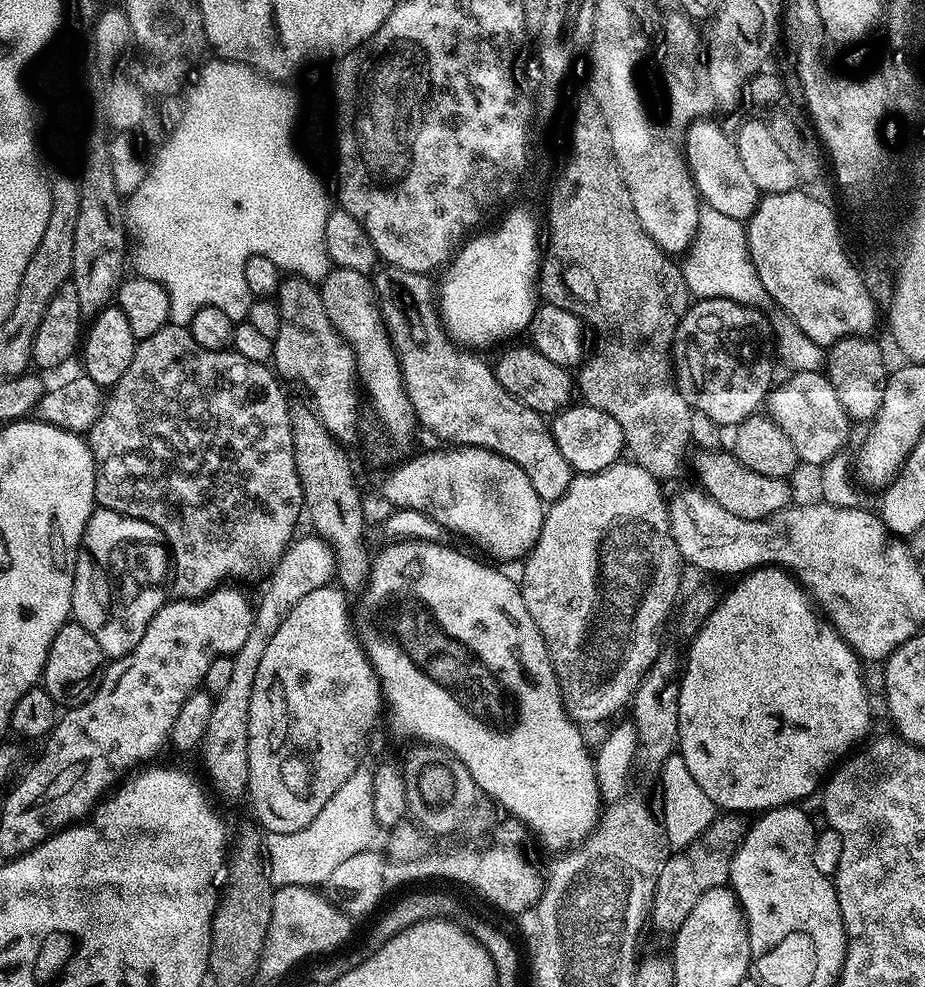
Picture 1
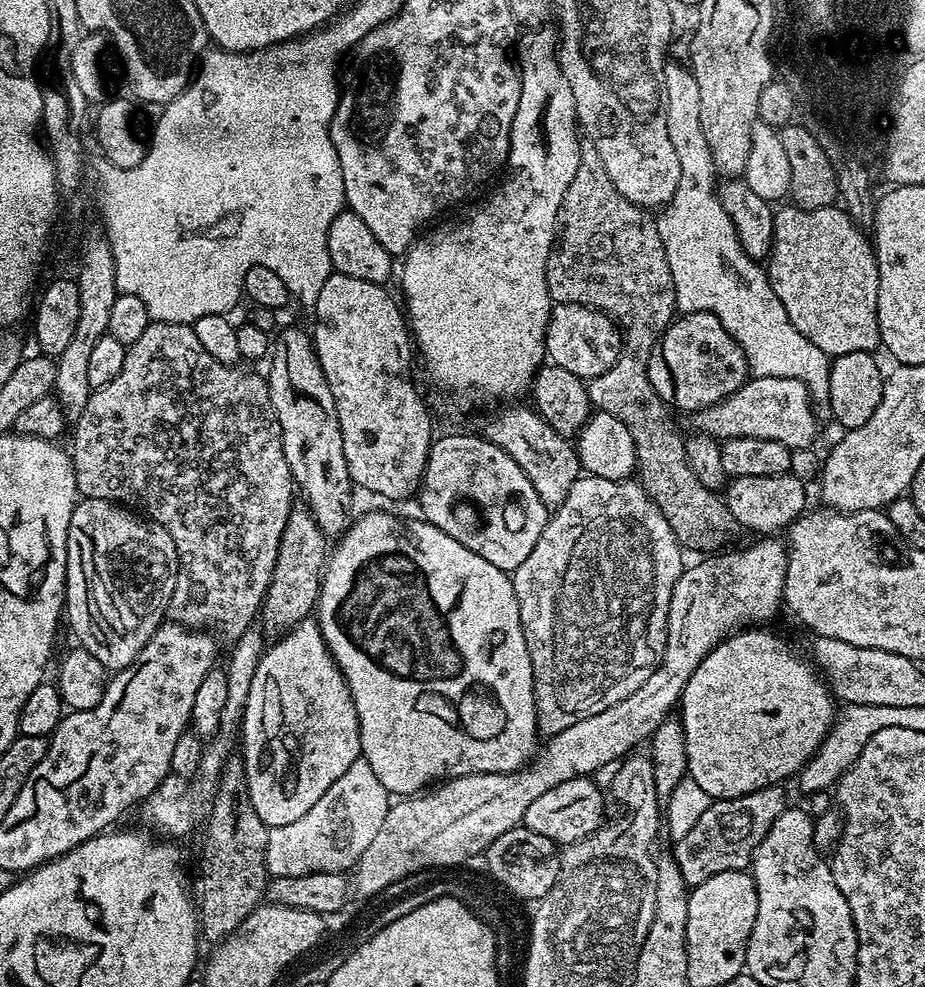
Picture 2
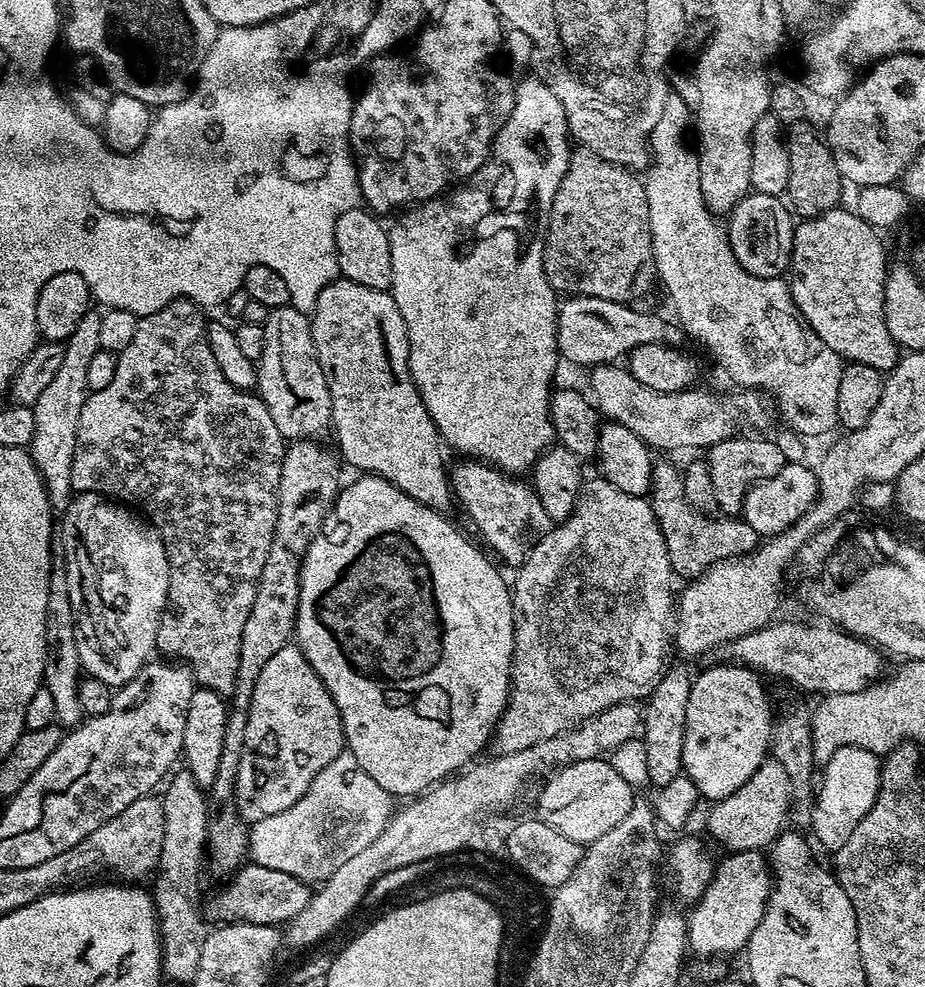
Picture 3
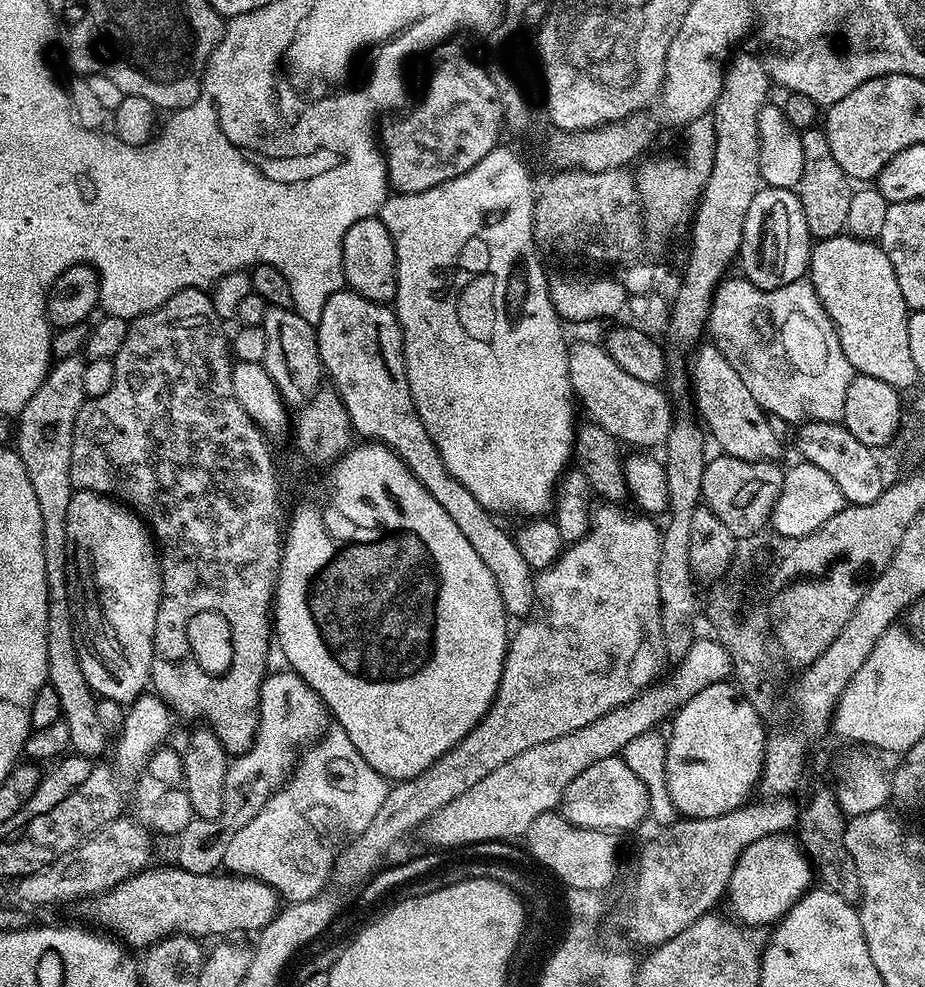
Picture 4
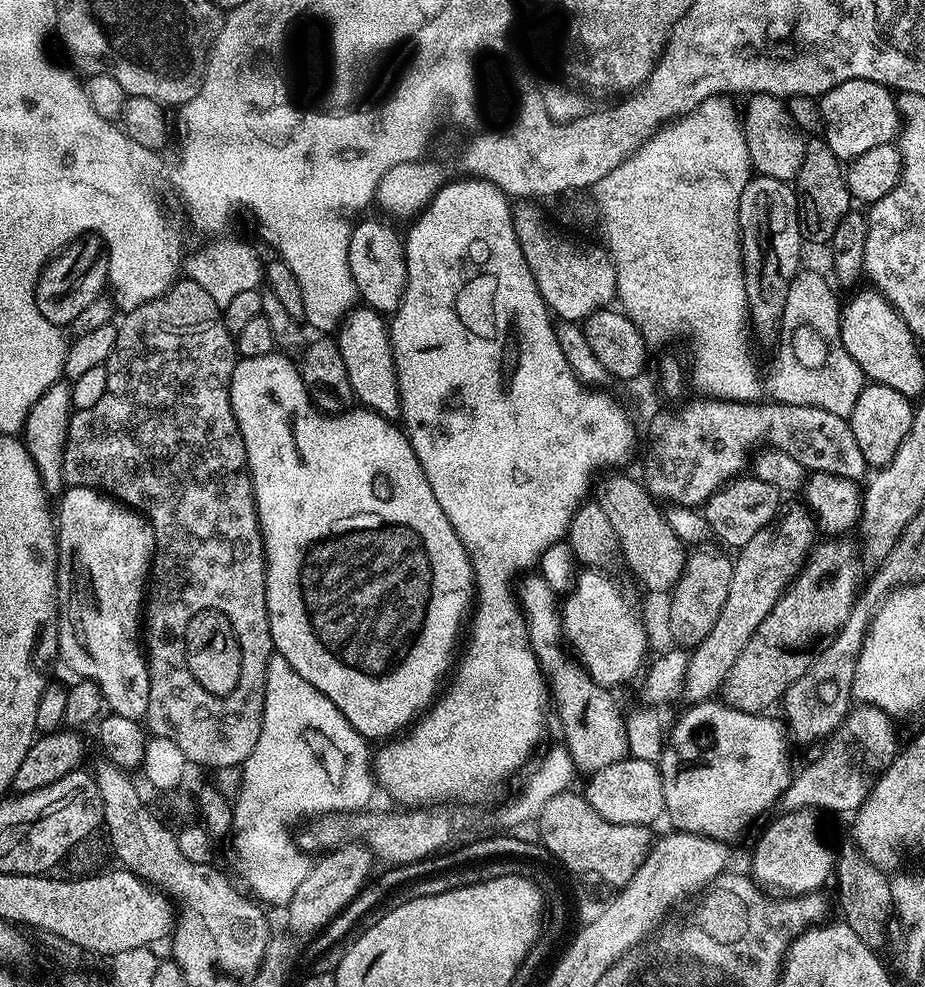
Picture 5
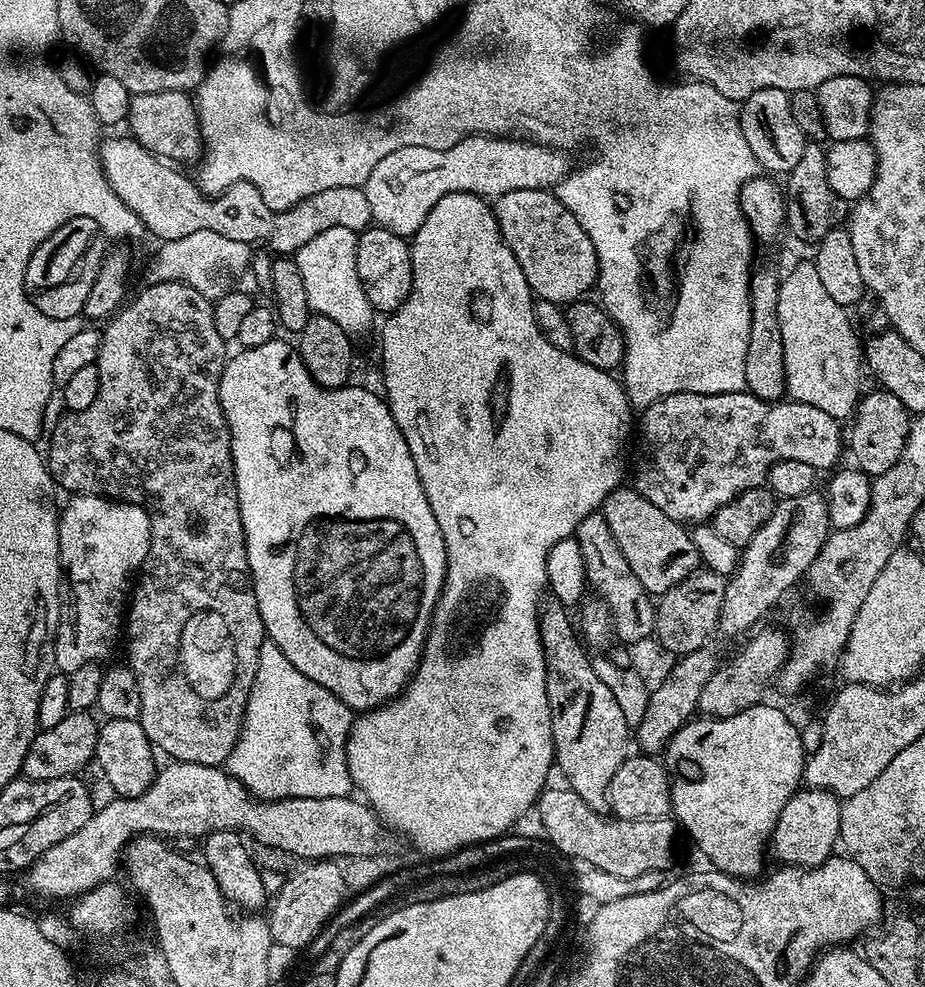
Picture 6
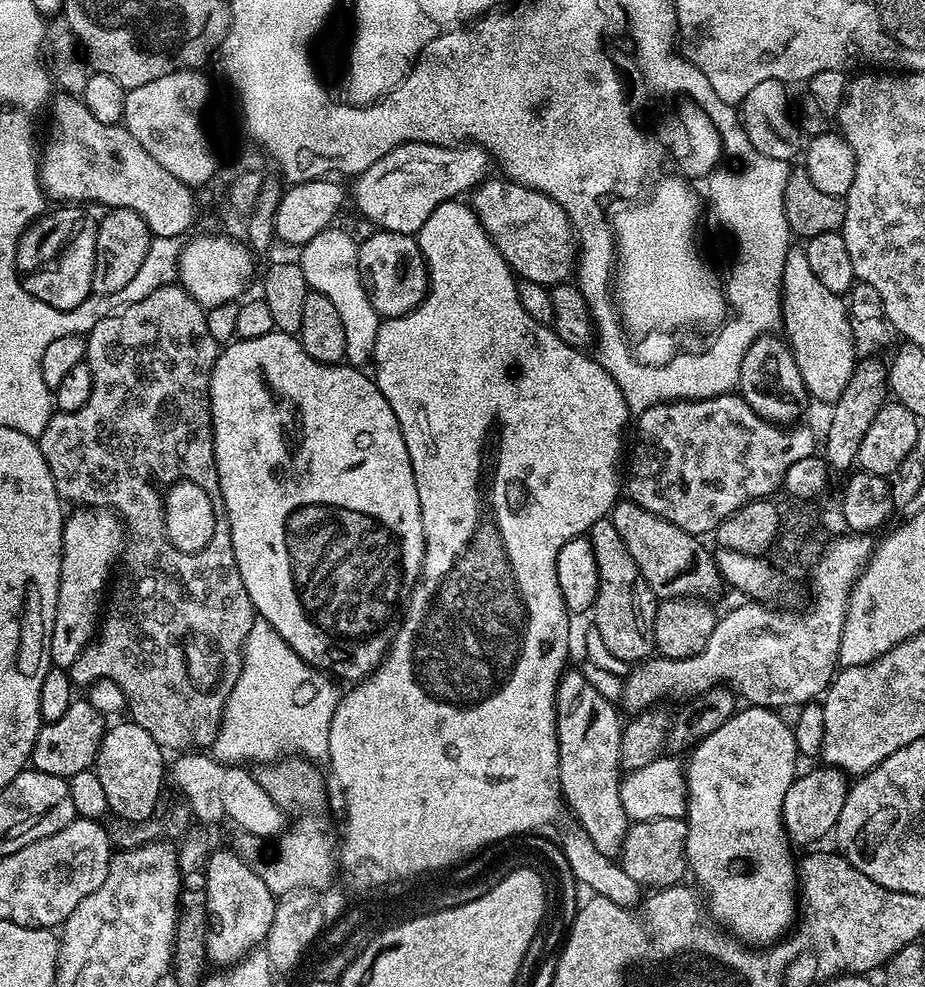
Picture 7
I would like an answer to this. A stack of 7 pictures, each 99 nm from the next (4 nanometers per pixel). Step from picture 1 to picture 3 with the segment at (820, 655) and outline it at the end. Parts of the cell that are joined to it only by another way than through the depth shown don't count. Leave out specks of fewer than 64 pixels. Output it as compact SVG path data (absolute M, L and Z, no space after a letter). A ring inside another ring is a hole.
M720 664L716 667L706 669L692 681L682 748L683 775L692 780L699 795L708 802L726 798L734 794L738 786L752 780L753 774L769 759L774 723L772 704L768 701L768 692L759 672L739 665Z

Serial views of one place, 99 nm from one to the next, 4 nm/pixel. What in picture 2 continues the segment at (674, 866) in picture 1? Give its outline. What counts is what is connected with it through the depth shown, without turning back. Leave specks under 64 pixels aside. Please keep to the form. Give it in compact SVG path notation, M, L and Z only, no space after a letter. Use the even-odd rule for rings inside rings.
M773 786L738 798L713 800L712 805L702 813L702 818L698 818L696 825L686 834L686 838L675 841L676 862L685 882L695 886L726 870L747 869L762 838L770 834L770 826L774 826L778 814L784 812L786 801L782 789Z

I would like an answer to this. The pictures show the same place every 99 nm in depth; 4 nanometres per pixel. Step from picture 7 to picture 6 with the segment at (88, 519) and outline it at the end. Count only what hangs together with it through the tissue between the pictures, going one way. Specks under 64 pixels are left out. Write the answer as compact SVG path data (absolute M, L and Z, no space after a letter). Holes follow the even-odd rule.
M76 494L69 500L72 501L59 513L58 530L66 607L61 611L60 625L56 627L56 668L64 674L71 674L82 666L96 664L107 658L108 651L116 644L116 635L119 637L122 632L130 585L153 547L152 536L154 540L154 525L147 507L110 500L107 496Z

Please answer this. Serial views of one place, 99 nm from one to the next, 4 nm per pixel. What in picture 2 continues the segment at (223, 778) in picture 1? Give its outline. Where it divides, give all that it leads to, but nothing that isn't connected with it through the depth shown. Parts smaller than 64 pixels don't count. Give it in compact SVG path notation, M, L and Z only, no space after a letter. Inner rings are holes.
M253 626L247 628L235 640L231 648L232 653L228 656L228 664L226 663L228 685L222 706L220 731L207 741L202 754L202 762L198 766L195 776L188 779L175 774L169 775L167 781L161 784L158 789L159 795L164 795L164 800L159 800L159 795L153 794L143 801L144 820L149 824L147 827L149 829L157 828L158 831L165 832L168 835L165 837L184 836L199 820L201 823L205 819L207 812L212 808L212 799L216 793L224 764L233 755L232 747L235 744L237 747L237 737L241 735L244 723L246 698L250 694L250 682L254 682L254 670L258 670L258 662L266 651L266 637L259 627Z

